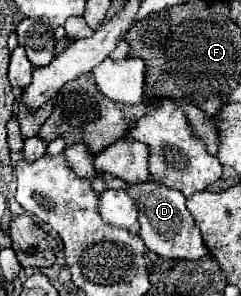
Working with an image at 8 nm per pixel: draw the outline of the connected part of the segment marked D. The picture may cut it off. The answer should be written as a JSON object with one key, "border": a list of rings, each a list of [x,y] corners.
{"border":[[[153,181],[129,185],[127,193],[137,201],[139,225],[141,225],[139,235],[143,237],[149,251],[153,251],[165,259],[189,259],[189,261],[195,261],[195,259],[209,255],[209,249],[205,247],[201,233],[195,227],[195,221],[185,207],[183,193],[169,189],[169,187],[163,187],[163,185],[157,185]]]}

